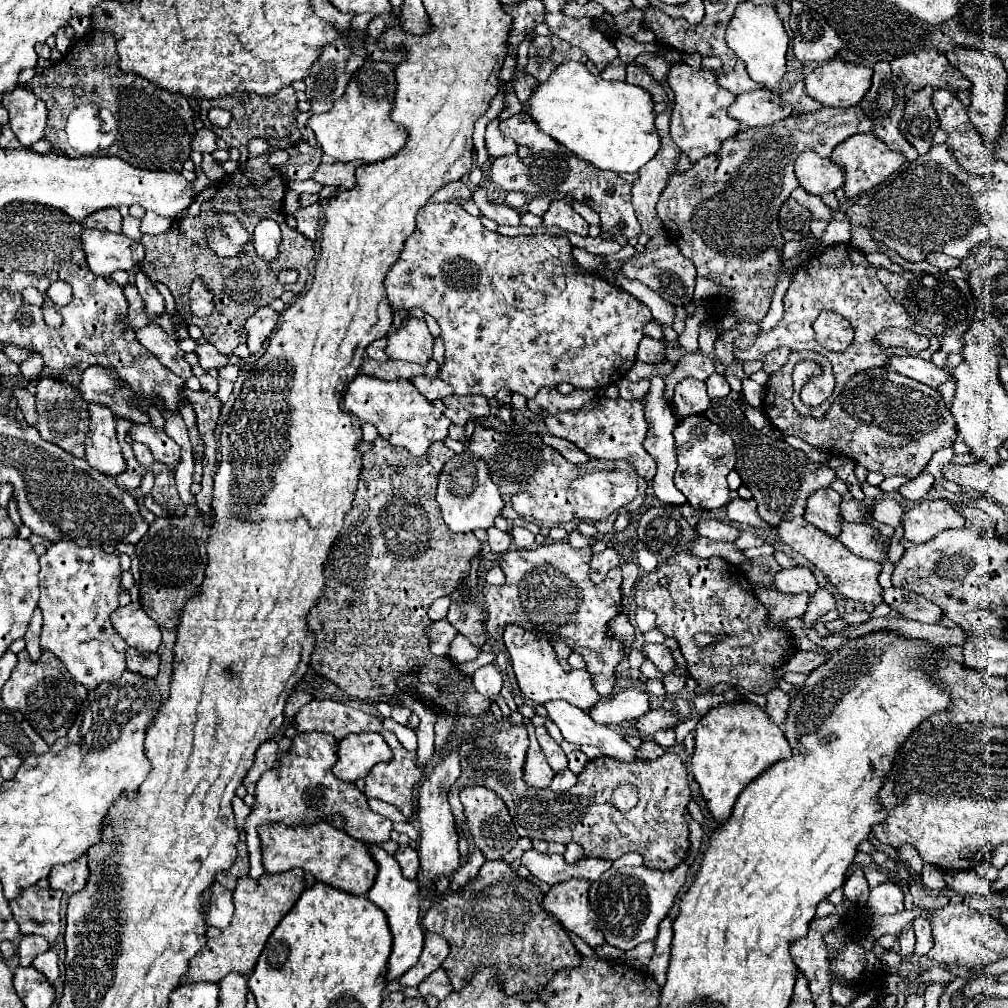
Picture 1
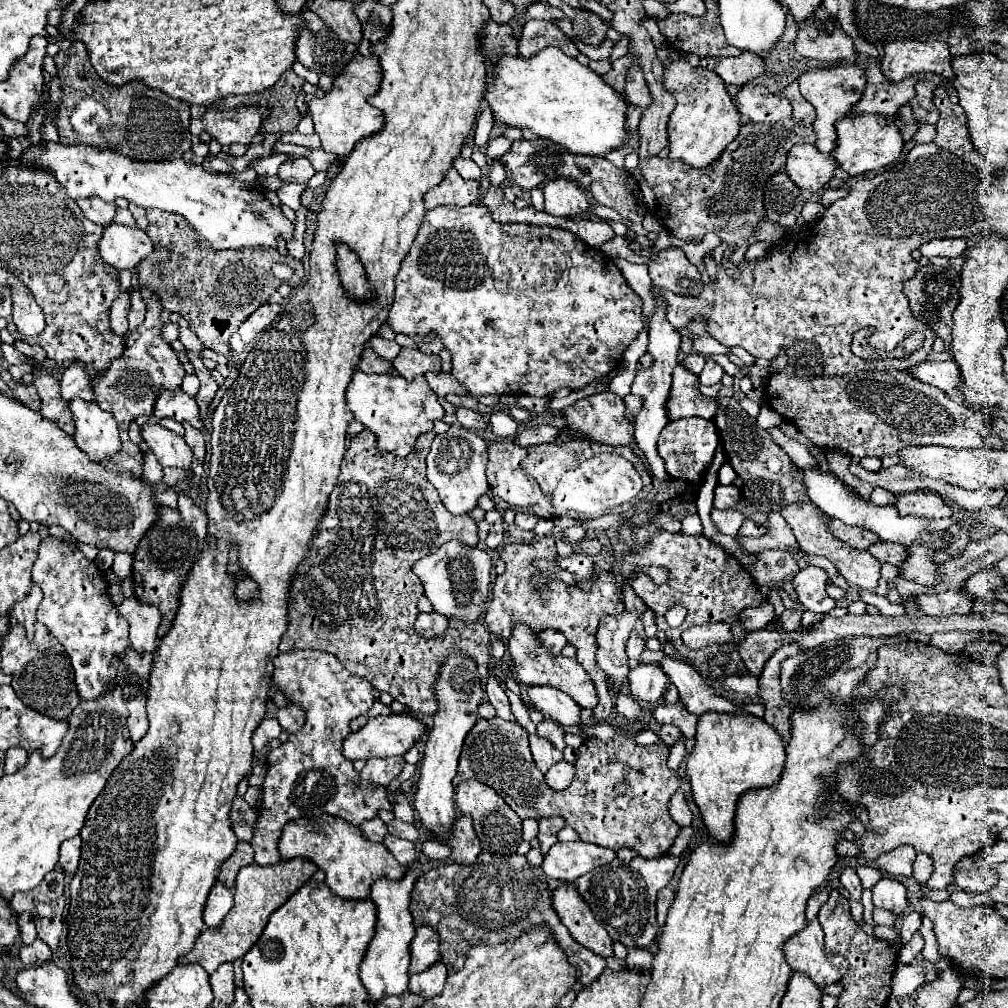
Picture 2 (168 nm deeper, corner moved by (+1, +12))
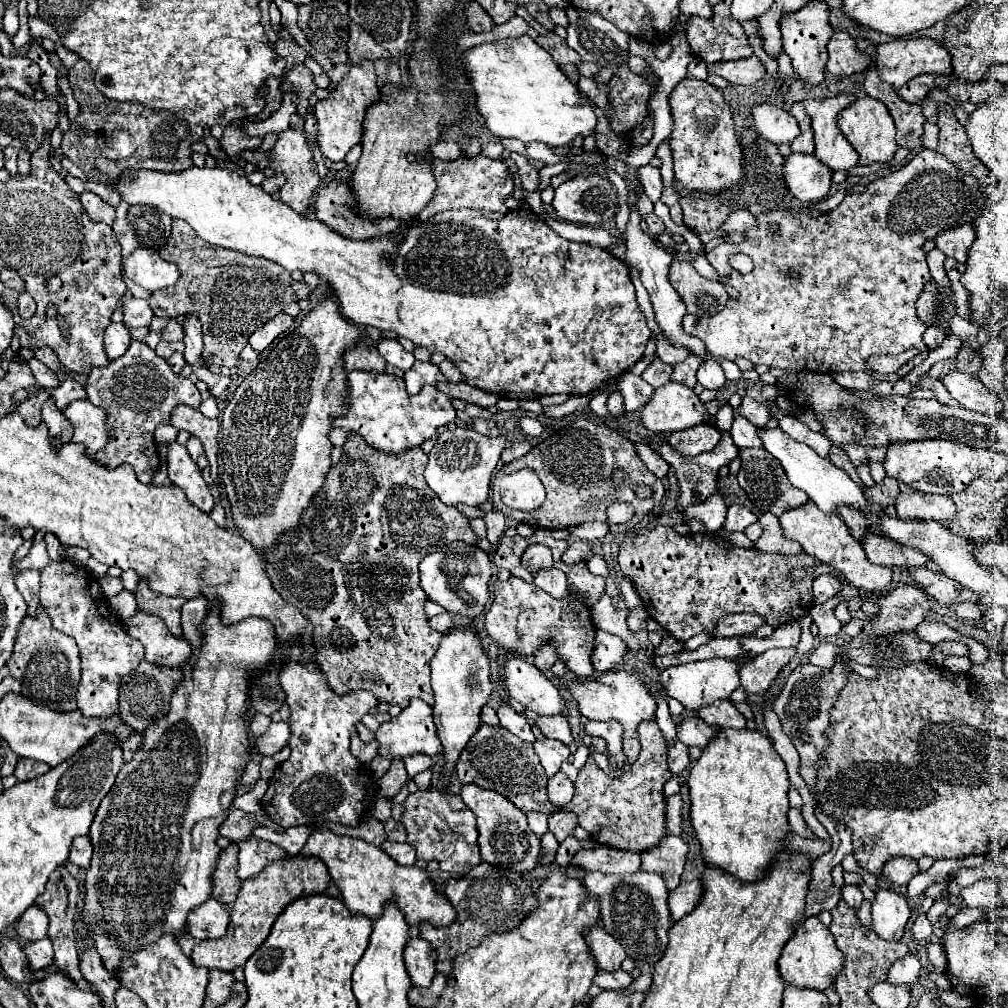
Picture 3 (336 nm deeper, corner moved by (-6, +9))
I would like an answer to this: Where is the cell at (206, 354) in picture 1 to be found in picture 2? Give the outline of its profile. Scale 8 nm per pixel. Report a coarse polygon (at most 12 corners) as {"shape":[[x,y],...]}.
{"shape":[[190,328],[180,330],[180,342],[192,354],[202,354],[200,338]]}

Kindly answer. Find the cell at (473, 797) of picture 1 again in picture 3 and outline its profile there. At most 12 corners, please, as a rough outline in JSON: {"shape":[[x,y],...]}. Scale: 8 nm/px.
{"shape":[[463,785],[485,863],[527,875],[541,837],[503,795]]}

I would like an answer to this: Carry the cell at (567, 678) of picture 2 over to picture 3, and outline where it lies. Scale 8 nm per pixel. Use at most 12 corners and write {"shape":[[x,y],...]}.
{"shape":[[637,673],[571,681],[579,713],[623,725],[625,772],[641,751],[637,725],[655,721],[655,697]]}

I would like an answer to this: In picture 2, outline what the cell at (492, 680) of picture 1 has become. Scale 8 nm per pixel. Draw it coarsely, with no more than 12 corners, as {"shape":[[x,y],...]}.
{"shape":[[494,676],[486,682],[488,702],[504,720],[514,720],[504,690]]}

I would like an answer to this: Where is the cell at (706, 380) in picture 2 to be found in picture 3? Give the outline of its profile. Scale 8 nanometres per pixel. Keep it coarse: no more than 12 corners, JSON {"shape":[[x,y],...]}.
{"shape":[[705,359],[697,369],[697,381],[705,389],[725,385],[723,369],[717,361]]}

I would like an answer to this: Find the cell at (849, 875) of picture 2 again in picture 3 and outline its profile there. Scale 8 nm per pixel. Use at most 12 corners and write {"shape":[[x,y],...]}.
{"shape":[[843,885],[843,901],[857,909],[863,895],[857,885]]}

